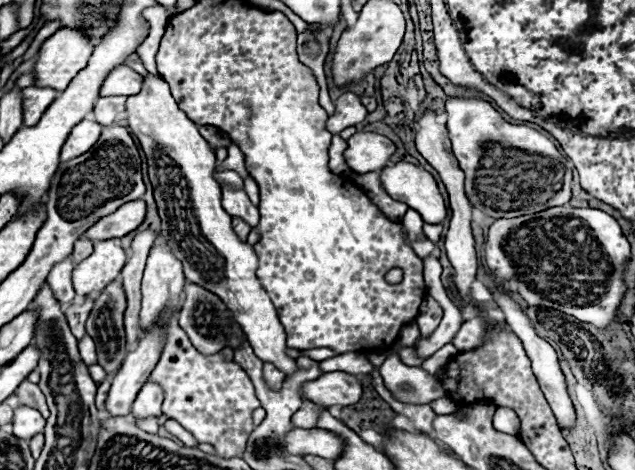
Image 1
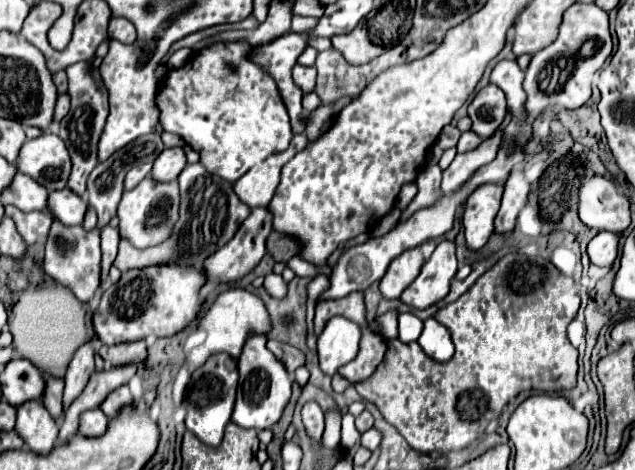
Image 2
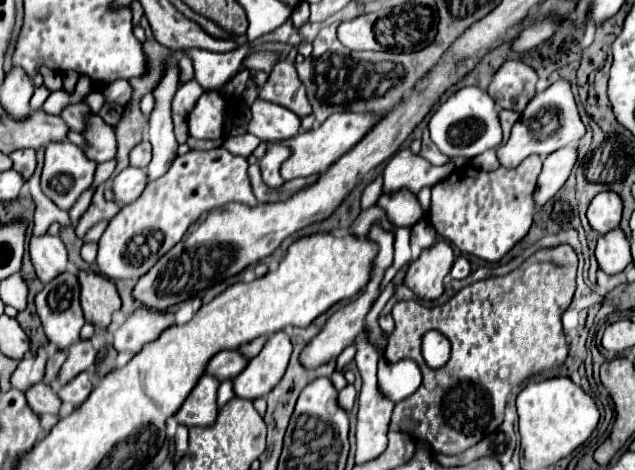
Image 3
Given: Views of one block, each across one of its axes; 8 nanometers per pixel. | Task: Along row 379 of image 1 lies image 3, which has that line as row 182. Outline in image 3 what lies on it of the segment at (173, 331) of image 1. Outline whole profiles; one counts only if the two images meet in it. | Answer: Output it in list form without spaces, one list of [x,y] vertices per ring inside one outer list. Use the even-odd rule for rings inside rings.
[[[226,148],[212,150],[190,150],[178,156],[170,170],[158,180],[148,182],[142,196],[120,208],[120,212],[108,222],[98,242],[98,268],[108,278],[134,280],[146,274],[182,236],[188,226],[196,222],[204,212],[222,208],[230,202],[246,206],[258,206],[250,190],[246,176],[248,162],[242,156],[230,154]]]

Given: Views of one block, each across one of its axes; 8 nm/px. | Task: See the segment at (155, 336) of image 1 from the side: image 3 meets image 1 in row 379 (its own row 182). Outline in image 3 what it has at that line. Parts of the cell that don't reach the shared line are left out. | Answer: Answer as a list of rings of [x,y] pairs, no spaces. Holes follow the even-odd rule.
[[[124,168],[116,178],[114,178],[114,184],[112,184],[112,190],[114,190],[114,198],[120,202],[120,204],[130,204],[134,202],[146,188],[148,184],[148,176],[146,176],[146,170],[142,168]]]

